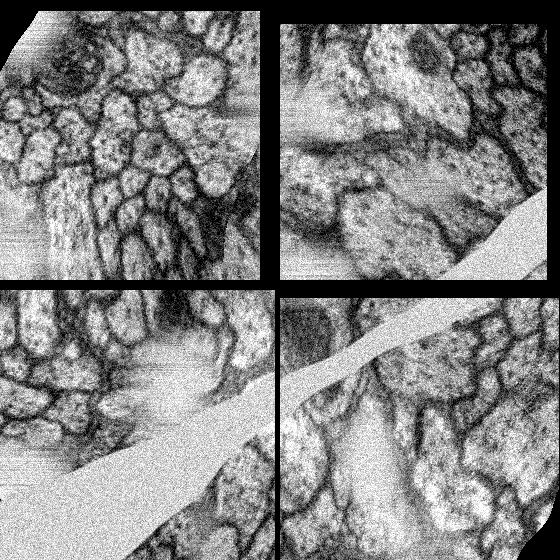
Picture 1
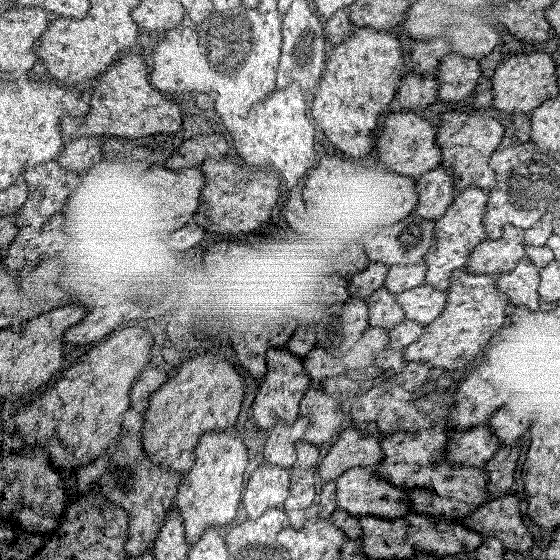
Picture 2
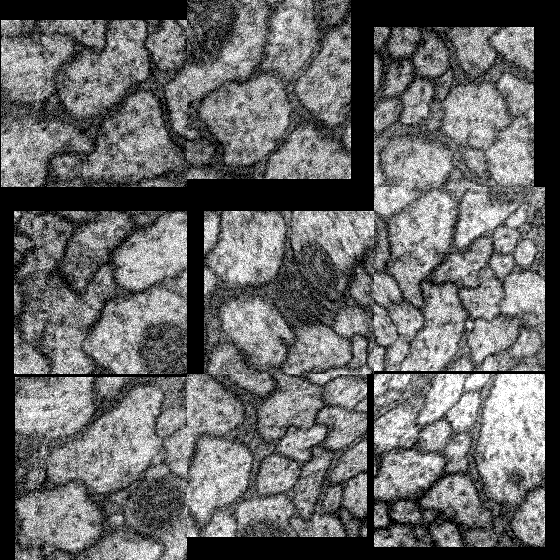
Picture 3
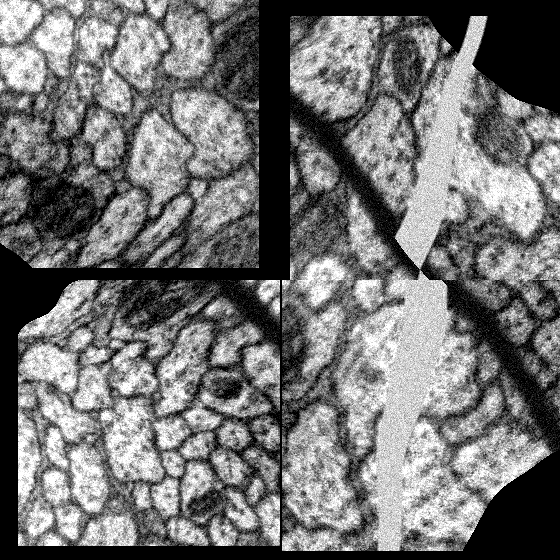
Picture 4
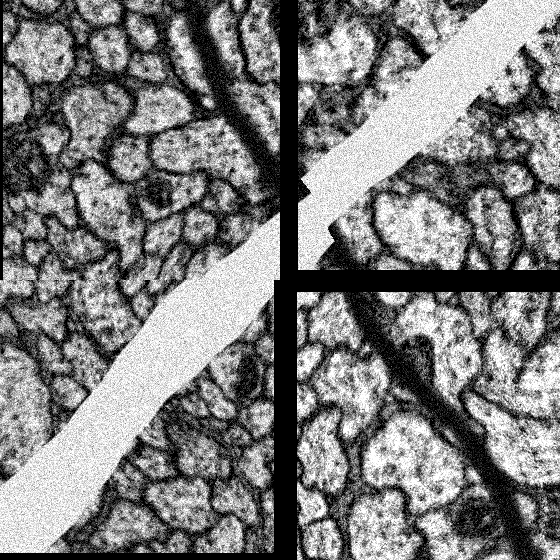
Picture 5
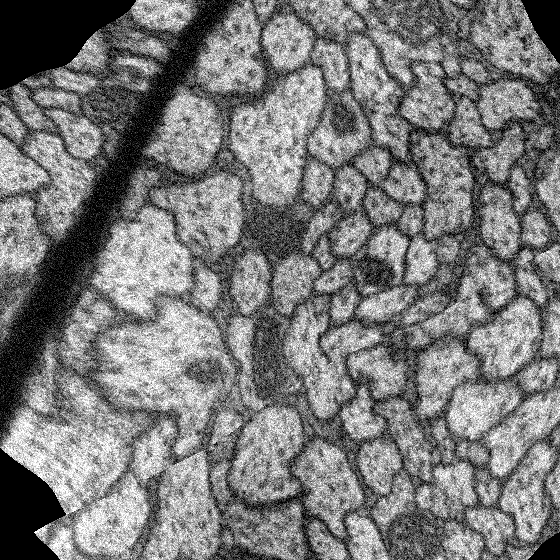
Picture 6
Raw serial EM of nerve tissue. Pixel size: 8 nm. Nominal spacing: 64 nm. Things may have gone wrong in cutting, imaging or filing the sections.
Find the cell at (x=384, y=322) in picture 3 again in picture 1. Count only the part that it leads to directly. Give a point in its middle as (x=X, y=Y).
(x=130, y=214)

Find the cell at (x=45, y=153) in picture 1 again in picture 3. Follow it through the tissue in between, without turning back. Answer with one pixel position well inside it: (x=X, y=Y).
(x=482, y=303)

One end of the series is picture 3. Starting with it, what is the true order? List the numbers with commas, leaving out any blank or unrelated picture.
3, 5, 2, 6, 4, 1

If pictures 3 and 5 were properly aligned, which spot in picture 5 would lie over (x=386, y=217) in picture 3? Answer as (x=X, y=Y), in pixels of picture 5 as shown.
(x=136, y=187)

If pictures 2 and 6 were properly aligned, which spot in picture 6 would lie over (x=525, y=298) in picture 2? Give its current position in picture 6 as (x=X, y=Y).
(x=479, y=142)

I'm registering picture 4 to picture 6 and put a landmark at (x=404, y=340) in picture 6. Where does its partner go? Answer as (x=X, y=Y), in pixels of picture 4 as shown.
(x=82, y=13)

